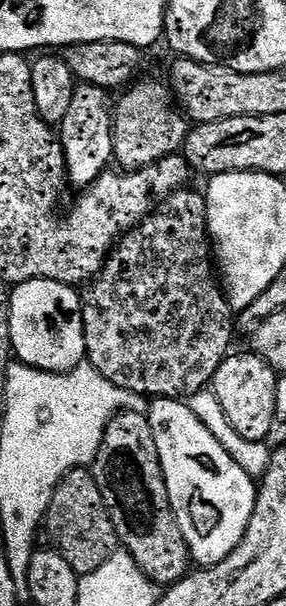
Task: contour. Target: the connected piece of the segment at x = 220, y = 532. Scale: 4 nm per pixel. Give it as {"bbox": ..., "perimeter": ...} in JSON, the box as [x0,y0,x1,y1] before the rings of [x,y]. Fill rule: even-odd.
{"bbox":[162,433,255,566],"perimeter":[[[177,433],[177,441],[181,441],[185,449],[173,449],[173,453],[165,449],[165,468],[162,469],[163,475],[169,473],[169,482],[165,484],[169,502],[179,523],[179,531],[189,548],[190,558],[198,566],[215,565],[227,559],[243,539],[248,520],[251,519],[255,481],[227,451],[217,449],[218,445],[213,445],[213,441],[205,437],[205,433],[201,433],[201,437],[193,437],[193,441],[185,441],[185,437]]]}

